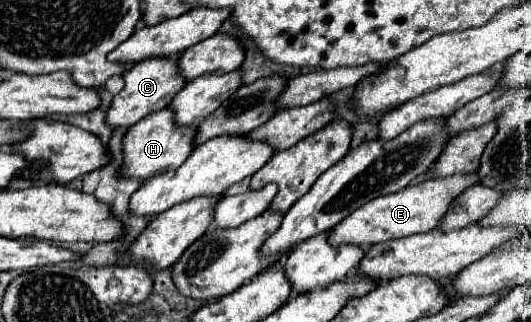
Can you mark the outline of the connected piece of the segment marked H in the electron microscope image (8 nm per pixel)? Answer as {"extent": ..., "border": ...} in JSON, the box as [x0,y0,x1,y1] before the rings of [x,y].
{"extent":[121,106,197,180],"border":[[[167,106],[159,112],[153,112],[139,120],[135,126],[129,128],[125,140],[123,140],[123,150],[125,150],[125,164],[121,168],[123,176],[133,176],[139,180],[149,180],[157,172],[169,172],[179,168],[187,156],[193,152],[195,144],[195,132],[197,126],[179,126],[173,120],[173,108]]]}

